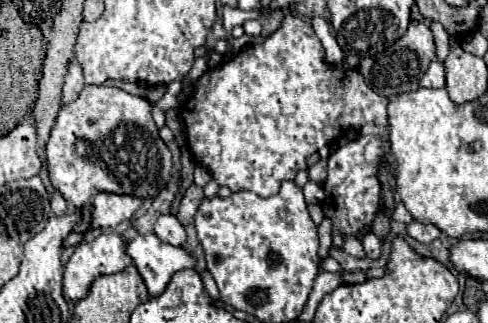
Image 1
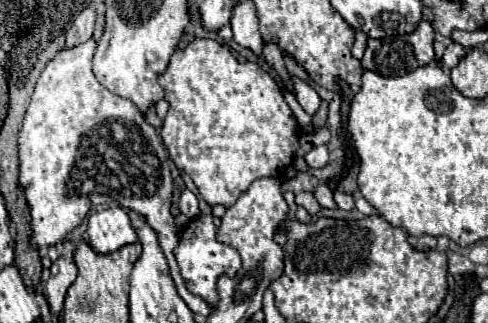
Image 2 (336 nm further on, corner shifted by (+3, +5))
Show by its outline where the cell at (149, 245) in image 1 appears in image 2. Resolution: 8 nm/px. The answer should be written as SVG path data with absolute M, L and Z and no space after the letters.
M204 214L192 218L190 224L182 230L180 242L174 250L174 254L176 254L178 268L180 268L180 274L184 278L184 284L188 288L188 292L196 294L196 296L202 296L208 304L218 302L218 290L216 290L218 276L222 276L222 274L234 276L240 268L240 254L234 248L230 248L226 244L220 244L216 240L216 226L212 222L212 216L204 216Z

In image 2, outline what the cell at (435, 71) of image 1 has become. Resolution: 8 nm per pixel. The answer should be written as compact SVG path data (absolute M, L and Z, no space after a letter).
M452 42L452 44L444 50L444 56L442 56L442 60L440 60L442 68L454 68L454 66L460 62L460 58L462 58L464 54L466 54L464 48L462 48L460 44Z

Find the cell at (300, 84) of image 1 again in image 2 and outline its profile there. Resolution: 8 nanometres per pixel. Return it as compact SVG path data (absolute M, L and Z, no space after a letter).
M196 38L196 40L190 42L184 50L176 50L176 52L172 54L170 64L168 64L168 70L158 78L158 82L162 84L162 88L164 88L164 92L166 92L164 98L166 98L168 104L170 104L168 114L166 114L166 118L164 118L164 126L162 126L162 140L164 140L166 148L168 148L170 158L174 160L174 164L176 164L178 168L184 168L184 170L186 170L186 174L194 180L198 192L202 194L202 198L204 198L210 206L222 204L222 206L228 208L228 206L232 206L232 204L240 198L240 194L244 194L244 192L250 188L250 184L252 184L254 180L258 180L258 178L268 178L268 176L270 176L270 178L280 178L280 176L284 176L286 168L292 166L294 156L296 156L296 152L298 152L298 148L300 148L300 142L298 142L298 140L300 140L300 126L298 126L298 122L296 122L296 118L294 118L290 106L286 104L286 100L284 100L282 92L280 92L280 88L276 86L274 78L272 78L266 70L262 70L256 62L238 62L238 60L230 54L228 46L218 44L218 42L214 42L214 40Z

